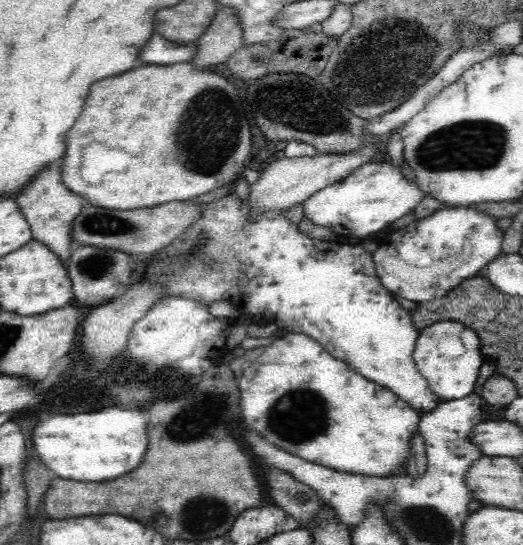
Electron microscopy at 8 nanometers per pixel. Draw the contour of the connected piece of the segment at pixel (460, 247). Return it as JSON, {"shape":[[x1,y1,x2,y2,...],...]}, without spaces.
{"shape":[[474,207,440,209,422,221,414,221,394,233,386,233,386,237,388,239,378,239,380,247,374,251,376,275,388,291,410,301,428,301,444,297,446,291,456,287,460,281,482,273,488,265,492,265,492,261,496,261,496,257,500,257,504,241,504,233,498,227,498,219,476,211]]}

